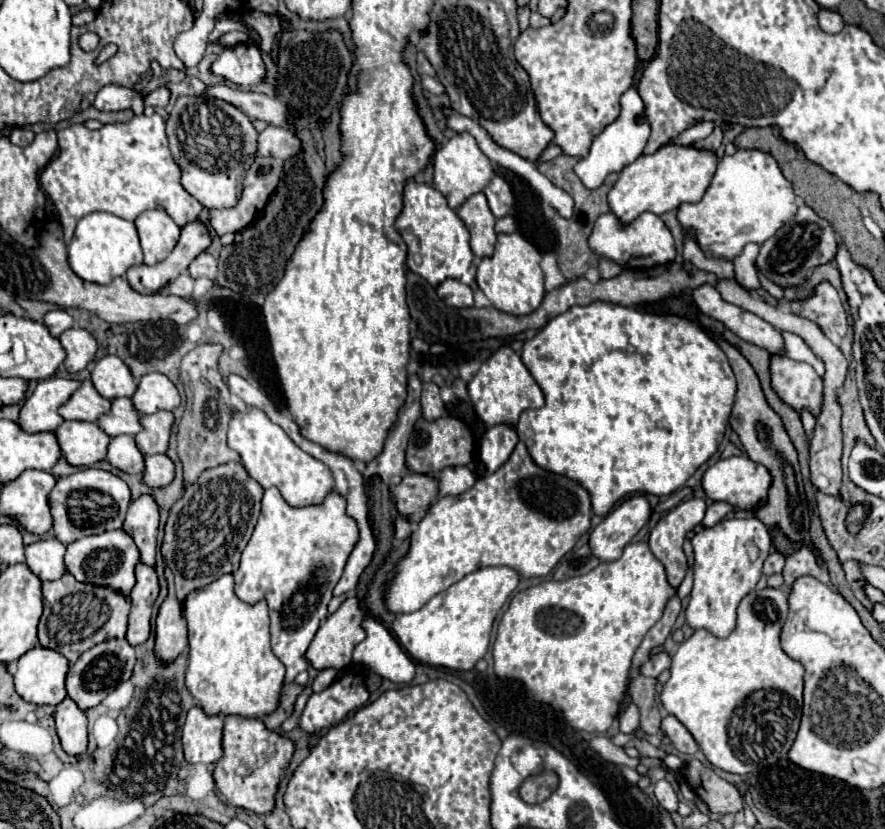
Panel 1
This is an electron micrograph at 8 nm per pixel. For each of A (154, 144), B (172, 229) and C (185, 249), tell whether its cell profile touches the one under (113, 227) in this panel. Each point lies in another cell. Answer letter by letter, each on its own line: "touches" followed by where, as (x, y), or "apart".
A: touches (98, 211)
B: touches (139, 241)
C: touches (131, 267)

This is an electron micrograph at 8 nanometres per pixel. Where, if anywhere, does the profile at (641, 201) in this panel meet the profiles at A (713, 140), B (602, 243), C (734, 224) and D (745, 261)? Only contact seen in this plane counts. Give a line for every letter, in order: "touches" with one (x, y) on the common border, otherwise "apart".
A: touches (704, 149)
B: touches (635, 219)
C: touches (706, 188)
D: apart

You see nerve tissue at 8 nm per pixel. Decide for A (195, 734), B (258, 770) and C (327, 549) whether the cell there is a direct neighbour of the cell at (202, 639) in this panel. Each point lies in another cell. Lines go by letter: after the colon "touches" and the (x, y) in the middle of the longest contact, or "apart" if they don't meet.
A: touches (207, 713)
B: touches (242, 716)
C: touches (270, 623)

